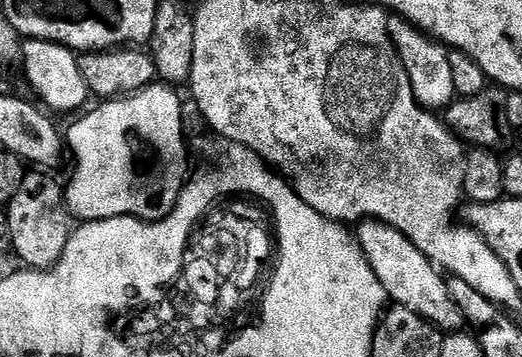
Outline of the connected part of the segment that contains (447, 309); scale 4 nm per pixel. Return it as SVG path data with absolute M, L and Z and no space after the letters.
M367 219L357 226L356 240L391 302L416 311L416 315L437 325L439 330L458 331L463 328L464 318L460 307L456 307L452 299L447 278L440 272L439 266L424 256L400 231L382 221Z

